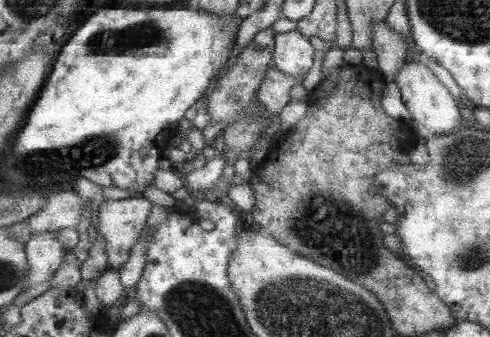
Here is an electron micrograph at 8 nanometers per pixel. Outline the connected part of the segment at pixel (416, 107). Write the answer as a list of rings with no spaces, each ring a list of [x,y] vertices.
[[[408,60],[407,64],[403,64],[400,73],[397,73],[396,84],[400,89],[402,102],[412,115],[412,120],[417,122],[423,137],[446,135],[465,124],[464,120],[461,119],[457,98],[449,92],[449,88],[445,84],[441,84],[441,80],[425,64]]]

